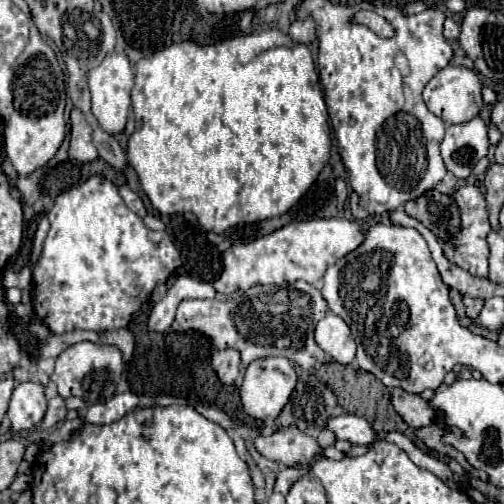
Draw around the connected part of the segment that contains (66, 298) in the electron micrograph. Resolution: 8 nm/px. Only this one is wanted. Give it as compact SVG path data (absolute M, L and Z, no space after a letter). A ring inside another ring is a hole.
M99 175L61 193L47 217L51 221L51 229L33 269L33 309L37 319L55 331L55 335L75 329L103 333L99 329L127 327L133 313L151 297L151 291L181 267L181 255L169 235L147 229L141 217L127 209L117 187Z

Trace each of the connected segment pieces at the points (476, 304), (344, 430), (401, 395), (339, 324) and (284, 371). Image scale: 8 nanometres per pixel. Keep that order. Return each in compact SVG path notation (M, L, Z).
M463 297L463 303L467 307L467 317L477 319L481 309L483 309L483 299L473 299L473 297Z
M339 415L327 421L325 425L329 431L335 433L335 439L343 439L349 441L353 445L367 445L375 441L375 433L371 429L371 425L367 423L367 419L359 417L359 415Z
M401 387L391 389L391 403L401 419L413 429L431 425L435 419L435 409L429 405L429 401L421 399L419 395L405 393Z
M329 313L327 317L323 317L317 323L315 341L337 363L343 363L343 365L353 363L353 359L355 359L355 339L351 335L349 325L339 315Z
M267 357L267 359L257 359L253 361L247 371L245 371L245 379L241 385L241 403L245 413L249 413L255 419L277 419L277 415L283 411L283 407L287 405L293 389L297 383L297 373L295 367L289 365L289 361L285 361L285 357Z

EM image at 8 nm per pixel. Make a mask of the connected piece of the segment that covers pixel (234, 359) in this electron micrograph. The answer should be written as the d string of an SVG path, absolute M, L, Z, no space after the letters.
M237 349L215 351L213 357L211 357L211 367L215 369L221 383L231 385L241 371L241 357L239 357Z

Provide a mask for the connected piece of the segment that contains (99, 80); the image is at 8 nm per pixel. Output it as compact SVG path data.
M111 53L109 57L105 57L105 61L99 67L89 71L87 79L89 79L91 97L93 97L93 115L97 117L99 127L111 135L123 133L129 109L131 109L131 95L129 93L133 89L133 79L135 79L129 59L125 55Z

